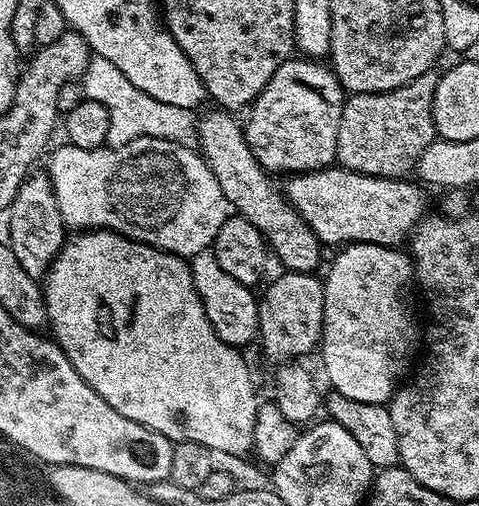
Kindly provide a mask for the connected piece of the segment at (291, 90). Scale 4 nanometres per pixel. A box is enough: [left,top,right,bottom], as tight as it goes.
[243,59,346,174]

